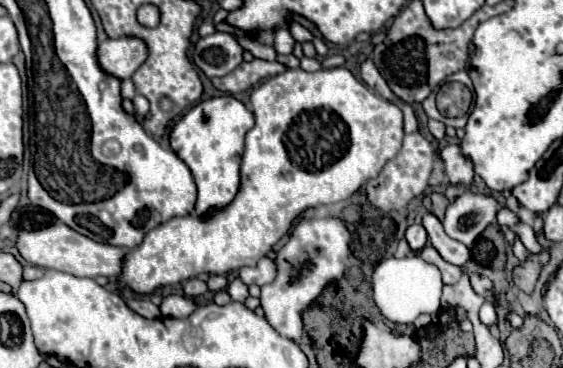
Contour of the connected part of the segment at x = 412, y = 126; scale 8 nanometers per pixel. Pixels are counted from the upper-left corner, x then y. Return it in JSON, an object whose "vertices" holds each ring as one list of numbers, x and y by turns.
{"vertices":[[405,104,405,106,401,106,403,108,403,112,405,112,405,132,409,134,409,132,417,132,417,118,415,118,415,112,413,112,413,108,409,106,409,104]]}

